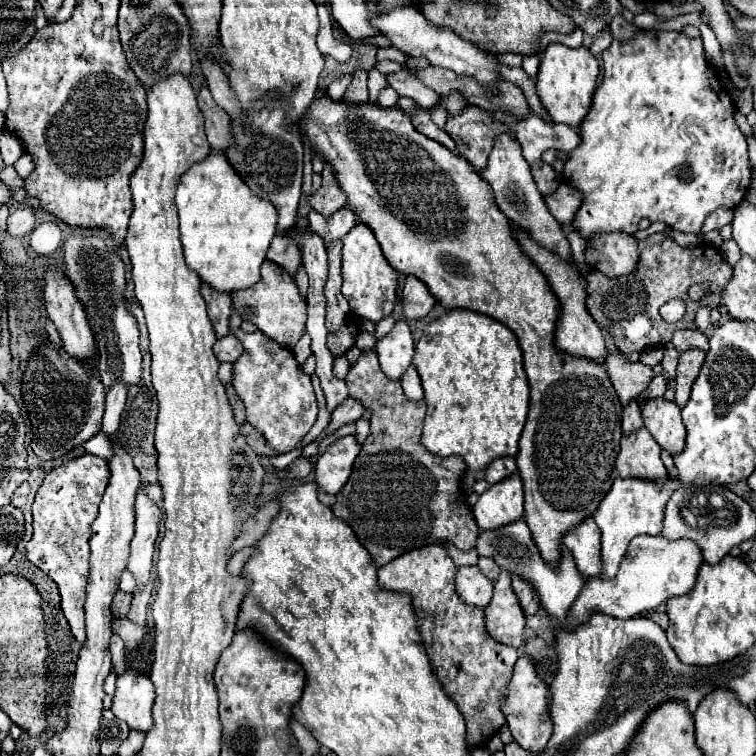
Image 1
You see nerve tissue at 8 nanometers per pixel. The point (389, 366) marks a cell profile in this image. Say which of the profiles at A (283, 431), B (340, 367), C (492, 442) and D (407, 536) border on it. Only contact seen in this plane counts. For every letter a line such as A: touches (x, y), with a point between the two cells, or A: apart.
A: apart
B: apart
C: touches (412, 353)
D: touches (380, 367)

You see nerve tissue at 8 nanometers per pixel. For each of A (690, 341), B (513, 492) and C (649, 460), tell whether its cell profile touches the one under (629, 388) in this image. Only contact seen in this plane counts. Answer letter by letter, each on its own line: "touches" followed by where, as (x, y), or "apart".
A: apart
B: apart
C: apart

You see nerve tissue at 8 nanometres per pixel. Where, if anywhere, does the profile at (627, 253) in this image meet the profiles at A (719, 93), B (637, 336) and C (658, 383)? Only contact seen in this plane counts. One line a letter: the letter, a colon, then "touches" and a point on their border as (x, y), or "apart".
A: touches (611, 231)
B: touches (622, 275)
C: apart

